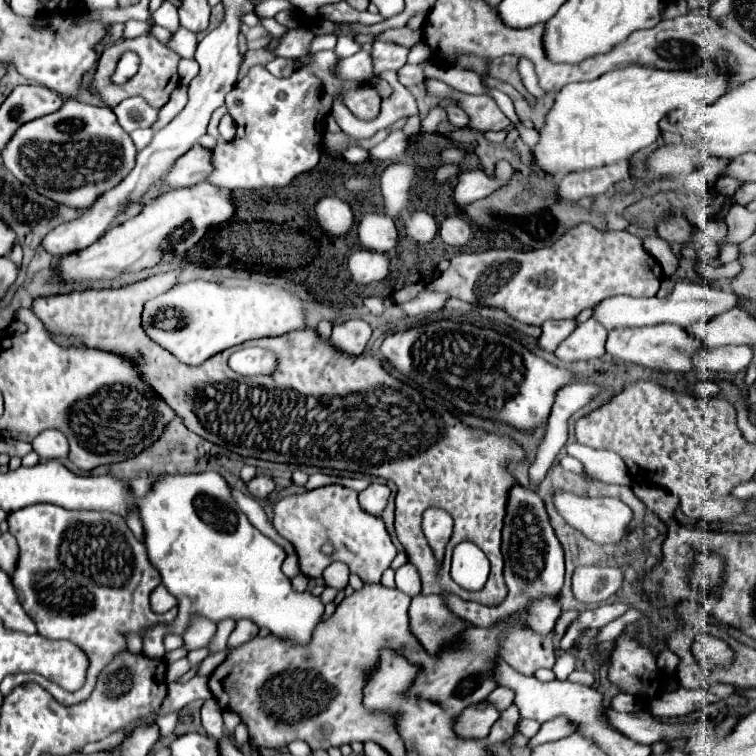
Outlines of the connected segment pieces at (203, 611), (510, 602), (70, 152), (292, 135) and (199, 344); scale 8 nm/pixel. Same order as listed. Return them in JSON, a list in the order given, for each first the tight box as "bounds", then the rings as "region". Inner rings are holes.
[{"bounds":[138,472,324,660],"region":[[[202,472],[202,474],[164,474],[158,476],[150,494],[138,500],[140,520],[146,530],[144,544],[148,548],[148,558],[152,566],[158,568],[162,576],[162,584],[168,588],[172,596],[180,602],[180,614],[176,622],[170,626],[154,626],[144,636],[144,654],[148,658],[162,660],[166,650],[162,646],[162,638],[166,634],[184,634],[186,616],[200,614],[210,618],[212,622],[220,622],[224,618],[232,620],[252,620],[260,628],[270,630],[272,636],[284,638],[288,642],[296,642],[306,646],[312,638],[312,632],[322,622],[324,604],[320,598],[310,592],[296,592],[292,588],[290,578],[282,572],[282,562],[286,552],[276,542],[268,540],[260,530],[256,530],[230,496],[230,488],[226,480],[218,472]]]},{"bounds":[442,484,564,626],"region":[[[514,484],[508,492],[506,516],[502,528],[502,554],[504,554],[504,578],[508,586],[508,596],[498,606],[484,606],[476,602],[466,602],[456,594],[442,594],[446,606],[462,620],[474,622],[476,626],[490,626],[498,620],[508,618],[524,610],[526,602],[538,594],[558,594],[564,582],[564,550],[546,514],[546,504],[538,492],[530,486]]]},{"bounds":[2,100,136,210],"region":[[[66,100],[58,112],[26,122],[2,150],[2,160],[24,186],[82,210],[130,174],[136,162],[136,146],[130,134],[120,130],[110,108]]]},{"bounds":[206,50,380,190],"region":[[[332,50],[318,52],[312,58],[314,62],[310,66],[296,70],[288,78],[276,78],[264,66],[254,66],[236,82],[226,96],[226,108],[238,130],[232,142],[212,148],[212,174],[206,178],[208,184],[224,190],[284,188],[298,174],[312,170],[321,156],[315,147],[322,140],[320,122],[329,114],[336,94],[344,94],[344,104],[360,120],[372,120],[380,114],[380,96],[372,84],[350,84],[334,78],[332,68],[338,58]]]},{"bounds":[142,278,304,364],"region":[[[228,278],[224,284],[194,280],[176,284],[172,290],[152,298],[142,310],[144,332],[162,348],[186,364],[202,364],[214,354],[252,338],[280,336],[304,328],[300,302],[284,288],[250,280]]]}]

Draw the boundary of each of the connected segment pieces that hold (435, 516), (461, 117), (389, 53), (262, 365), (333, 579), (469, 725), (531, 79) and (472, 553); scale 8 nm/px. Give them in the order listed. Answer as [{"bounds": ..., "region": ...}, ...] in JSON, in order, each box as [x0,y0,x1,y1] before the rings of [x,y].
[{"bounds":[422,507,453,563],"region":[[[430,507],[422,514],[422,532],[439,563],[444,558],[444,546],[450,540],[453,524],[452,517],[440,508]]]},{"bounds":[444,106,468,126],"region":[[[446,106],[444,108],[446,110],[446,114],[448,114],[448,122],[452,122],[454,126],[466,126],[468,124],[468,118],[466,118],[466,114],[458,108],[458,106]]]},{"bounds":[372,42,408,76],"region":[[[374,42],[372,46],[372,66],[374,76],[380,76],[386,70],[398,70],[406,64],[408,48],[390,44],[390,42]]]},{"bounds":[230,348,274,376],"region":[[[242,348],[230,356],[230,368],[242,376],[254,376],[262,372],[268,374],[270,370],[274,370],[274,366],[274,354],[262,348]]]},{"bounds":[324,562,348,588],"region":[[[332,562],[326,570],[324,570],[324,580],[328,586],[332,588],[344,588],[348,584],[348,566],[344,562]]]},{"bounds":[454,700,500,738],"region":[[[484,700],[476,702],[476,706],[468,706],[468,710],[460,714],[454,728],[462,738],[484,738],[498,718],[500,712],[496,710],[496,706]]]},{"bounds":[518,58,544,98],"region":[[[520,58],[520,62],[518,62],[518,72],[520,72],[520,78],[522,78],[526,90],[528,90],[530,94],[534,94],[536,98],[542,98],[542,96],[544,96],[544,90],[538,86],[538,76],[536,76],[534,66],[532,66],[532,62],[530,62],[528,58]]]},{"bounds":[450,542,490,590],"region":[[[460,542],[454,548],[450,575],[464,589],[480,590],[490,574],[488,556],[474,542]]]}]

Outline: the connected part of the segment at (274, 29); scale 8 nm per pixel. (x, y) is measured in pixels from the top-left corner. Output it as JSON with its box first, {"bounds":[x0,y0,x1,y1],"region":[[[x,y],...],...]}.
{"bounds":[261,18,287,38],"region":[[[275,18],[263,19],[261,20],[261,23],[268,31],[268,33],[270,33],[271,35],[273,35],[273,37],[276,38],[280,37],[287,31],[284,26],[282,26],[275,20]]]}

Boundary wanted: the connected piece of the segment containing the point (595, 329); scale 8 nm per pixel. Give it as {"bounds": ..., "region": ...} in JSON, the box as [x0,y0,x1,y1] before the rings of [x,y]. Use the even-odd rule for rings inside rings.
{"bounds":[556,318,608,364],"region":[[[594,318],[586,320],[580,324],[558,348],[556,348],[556,358],[564,364],[576,362],[576,360],[592,360],[600,358],[606,354],[604,344],[606,344],[608,330],[600,326]]]}

